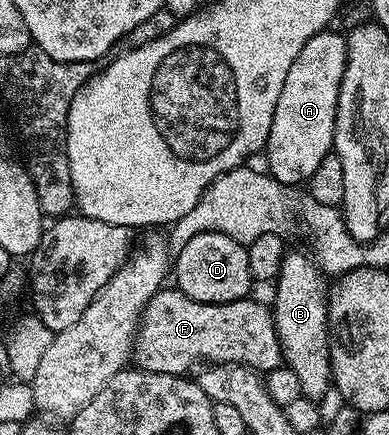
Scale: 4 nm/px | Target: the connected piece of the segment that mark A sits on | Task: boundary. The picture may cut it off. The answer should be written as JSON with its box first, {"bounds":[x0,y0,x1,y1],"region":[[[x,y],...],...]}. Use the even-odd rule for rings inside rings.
{"bounds":[263,30,347,185],"region":[[[333,30],[315,33],[315,37],[299,49],[299,57],[291,61],[287,81],[283,81],[283,89],[279,89],[279,101],[275,101],[275,117],[271,117],[271,133],[265,142],[263,158],[269,162],[268,174],[286,185],[308,184],[311,173],[319,169],[319,161],[333,149],[335,113],[343,69],[347,65],[346,36]]]}

